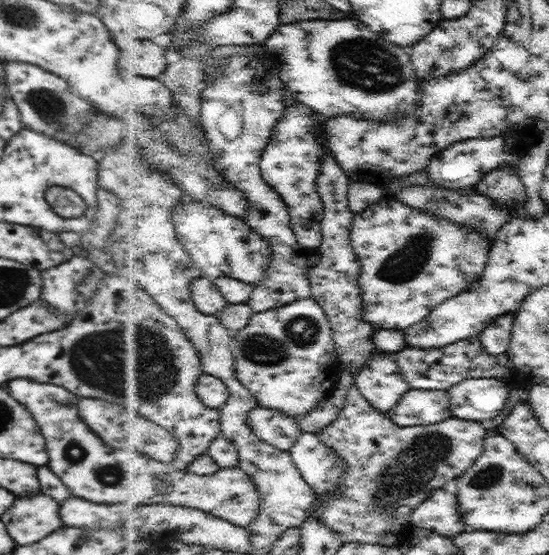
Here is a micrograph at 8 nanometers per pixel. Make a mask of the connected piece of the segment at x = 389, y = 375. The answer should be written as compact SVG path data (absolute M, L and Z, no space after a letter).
M377 351L356 376L361 392L385 413L392 412L412 389L394 356Z

